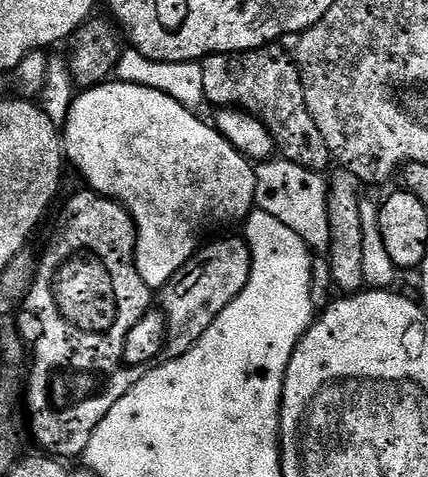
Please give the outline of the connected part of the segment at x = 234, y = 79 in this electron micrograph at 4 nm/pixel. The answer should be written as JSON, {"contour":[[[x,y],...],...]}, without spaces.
{"contour":[[[269,45],[249,51],[207,55],[200,68],[204,98],[209,104],[213,103],[213,108],[235,107],[248,112],[266,125],[276,142],[276,151],[285,160],[310,171],[324,173],[329,170],[332,154],[318,125],[314,125],[314,117],[310,117],[302,77],[295,58],[289,52],[287,55],[280,45]]]}

